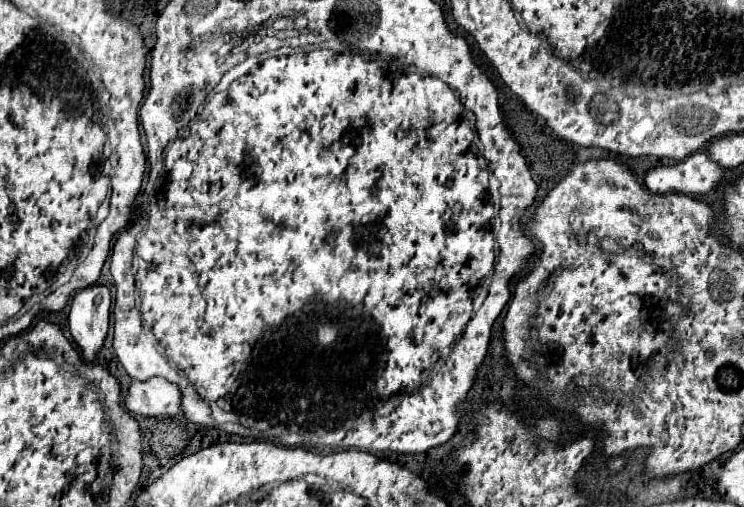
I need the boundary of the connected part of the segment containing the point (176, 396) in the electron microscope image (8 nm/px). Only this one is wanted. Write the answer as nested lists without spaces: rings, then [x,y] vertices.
[[[151,378],[145,382],[133,380],[125,396],[125,408],[131,414],[139,414],[139,416],[177,416],[181,414],[181,392],[175,384],[167,382],[165,378]]]

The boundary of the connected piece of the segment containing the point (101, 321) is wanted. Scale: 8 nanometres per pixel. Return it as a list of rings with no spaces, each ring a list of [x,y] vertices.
[[[89,286],[75,294],[69,312],[69,328],[85,362],[95,362],[109,330],[109,286]]]

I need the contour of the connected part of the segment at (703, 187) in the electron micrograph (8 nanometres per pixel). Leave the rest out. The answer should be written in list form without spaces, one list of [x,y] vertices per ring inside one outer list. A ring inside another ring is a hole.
[[[695,152],[689,158],[673,166],[657,166],[645,172],[643,184],[655,194],[683,192],[683,194],[703,194],[713,190],[723,178],[723,168],[717,168],[705,152]]]

